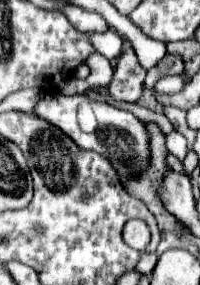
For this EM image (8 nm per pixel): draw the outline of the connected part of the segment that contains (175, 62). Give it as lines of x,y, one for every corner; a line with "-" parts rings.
168,54
162,62
158,62
154,68
148,70
148,76
144,80
144,88
154,90
154,82
162,76
162,74
180,74
184,70
184,60
178,54

